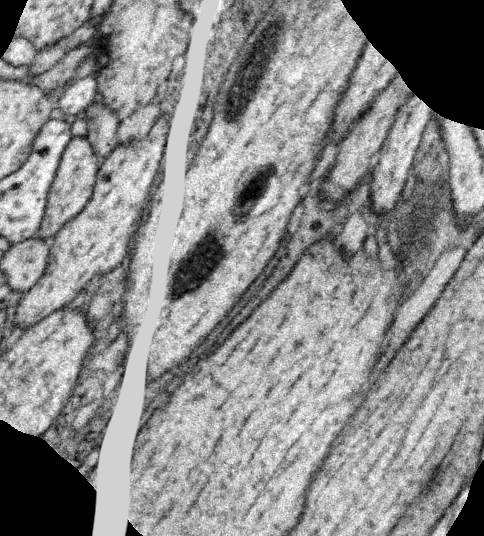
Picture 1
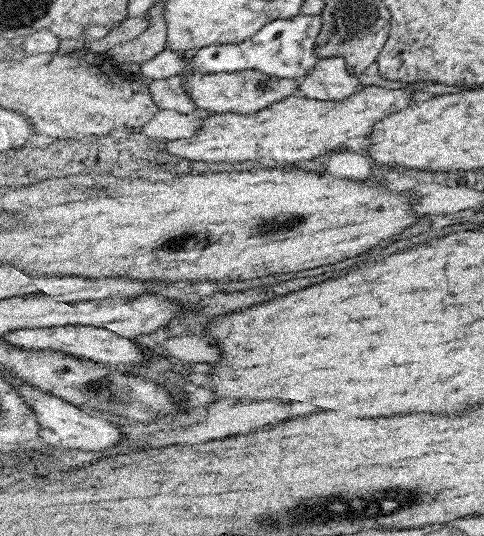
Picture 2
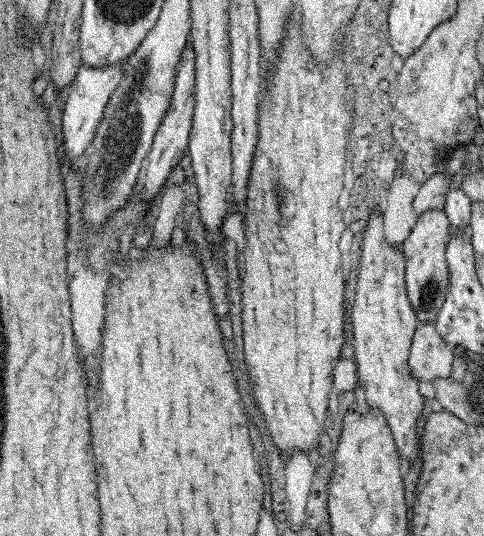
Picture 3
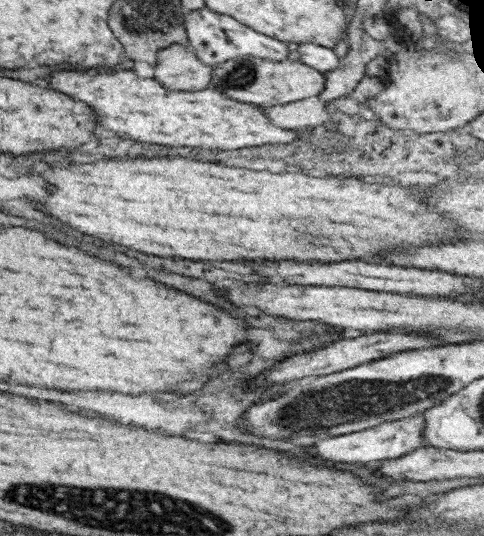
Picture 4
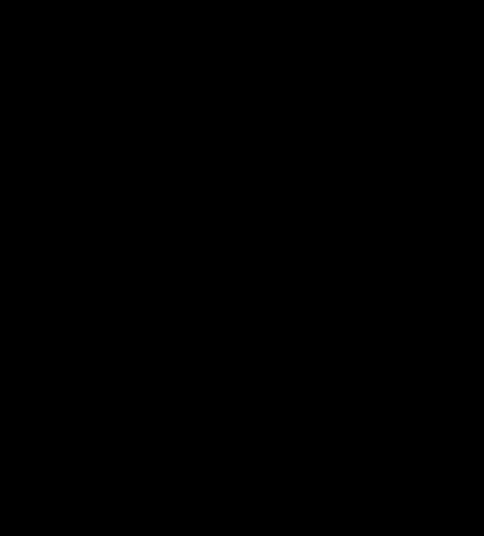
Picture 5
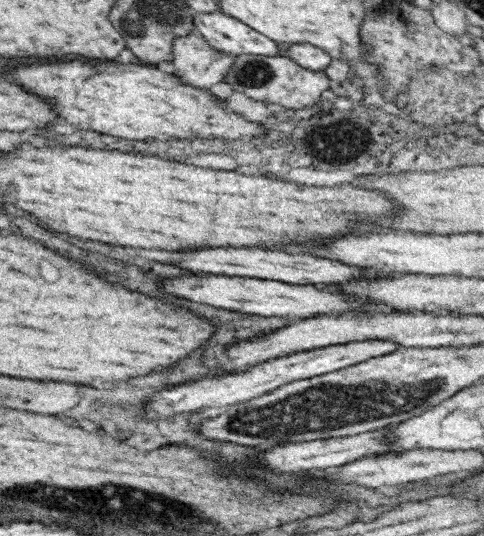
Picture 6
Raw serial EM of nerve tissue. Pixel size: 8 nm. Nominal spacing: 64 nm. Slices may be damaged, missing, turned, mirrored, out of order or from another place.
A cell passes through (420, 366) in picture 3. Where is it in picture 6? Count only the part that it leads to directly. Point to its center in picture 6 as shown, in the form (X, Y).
(197, 64)

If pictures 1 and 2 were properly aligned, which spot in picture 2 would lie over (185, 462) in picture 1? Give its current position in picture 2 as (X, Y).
(457, 283)

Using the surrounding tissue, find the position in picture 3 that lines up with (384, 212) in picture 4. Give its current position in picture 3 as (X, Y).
(310, 132)

